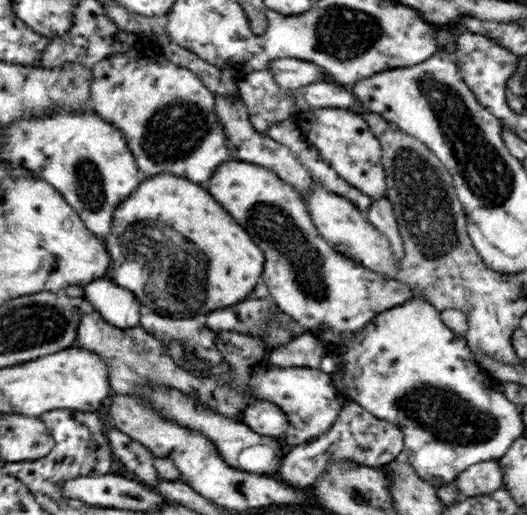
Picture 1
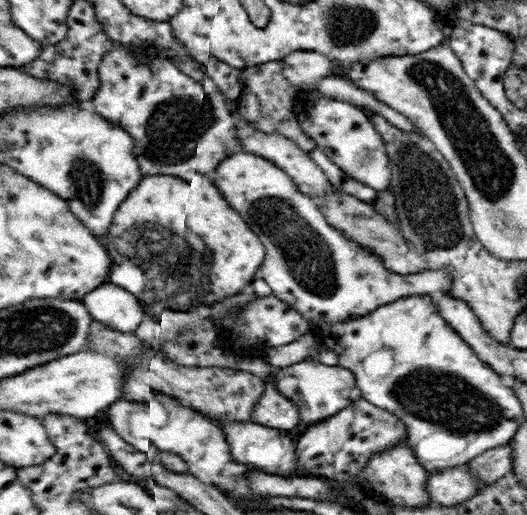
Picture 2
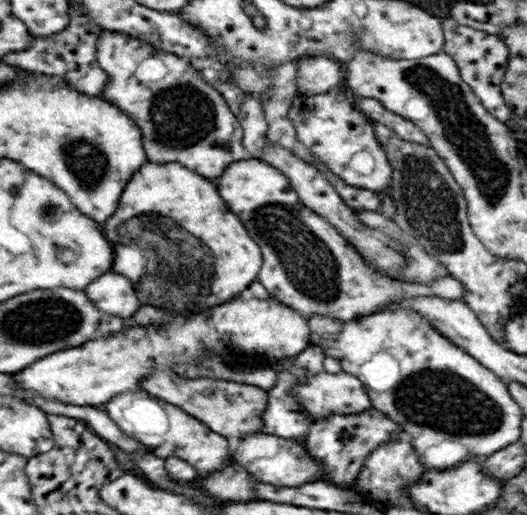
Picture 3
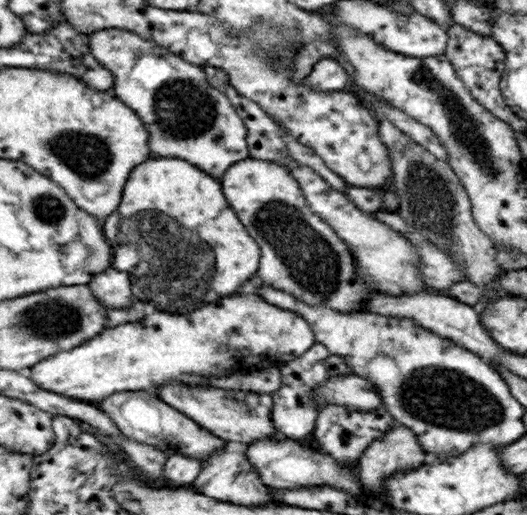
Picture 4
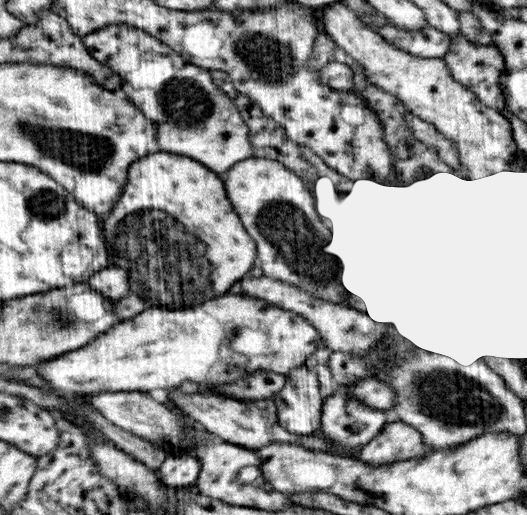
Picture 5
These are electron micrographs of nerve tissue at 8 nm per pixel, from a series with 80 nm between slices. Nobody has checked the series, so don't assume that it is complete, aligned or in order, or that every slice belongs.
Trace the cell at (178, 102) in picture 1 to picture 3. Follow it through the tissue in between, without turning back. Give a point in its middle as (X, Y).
(184, 120)

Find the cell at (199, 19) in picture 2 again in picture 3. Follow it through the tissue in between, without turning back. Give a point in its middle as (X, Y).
(338, 30)

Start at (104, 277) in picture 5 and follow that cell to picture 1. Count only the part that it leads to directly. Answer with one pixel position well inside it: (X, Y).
(119, 305)

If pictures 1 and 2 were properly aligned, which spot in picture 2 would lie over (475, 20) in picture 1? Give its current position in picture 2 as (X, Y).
(476, 13)

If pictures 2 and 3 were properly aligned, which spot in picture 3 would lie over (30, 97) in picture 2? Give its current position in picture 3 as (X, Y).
(31, 90)

